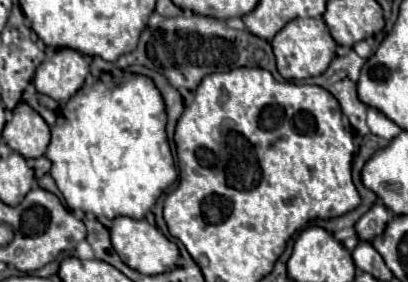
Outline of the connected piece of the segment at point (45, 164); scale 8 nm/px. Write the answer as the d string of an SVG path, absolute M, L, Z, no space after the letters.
M40 156L40 158L36 158L36 160L30 160L30 166L34 168L36 180L38 180L38 178L42 178L42 176L50 170L50 160L48 160L46 156Z

